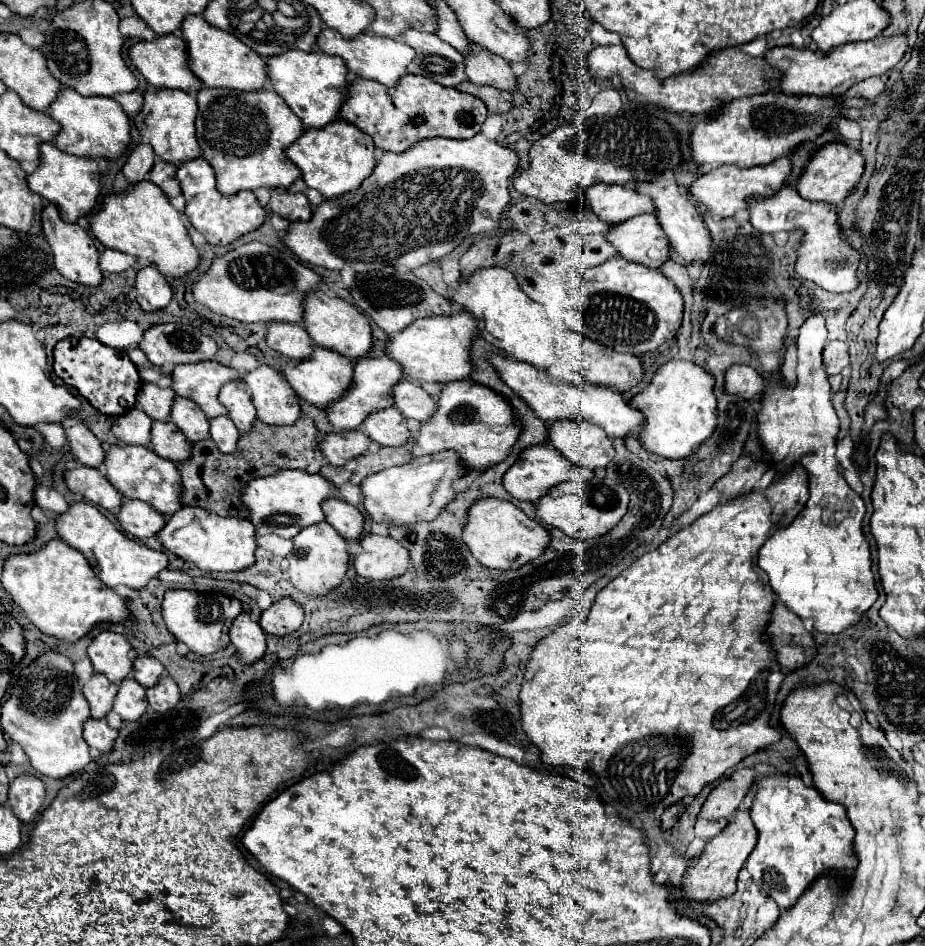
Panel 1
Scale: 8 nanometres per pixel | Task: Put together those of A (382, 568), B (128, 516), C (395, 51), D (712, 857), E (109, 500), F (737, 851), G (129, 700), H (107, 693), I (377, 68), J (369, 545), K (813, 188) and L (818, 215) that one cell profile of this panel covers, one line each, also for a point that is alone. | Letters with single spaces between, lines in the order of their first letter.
A J
B
C I
D F
E
G
H
K
L

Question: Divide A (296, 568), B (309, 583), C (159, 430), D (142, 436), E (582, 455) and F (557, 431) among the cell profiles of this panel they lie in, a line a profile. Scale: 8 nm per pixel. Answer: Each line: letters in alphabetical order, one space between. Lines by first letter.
A B
C
D
E F

